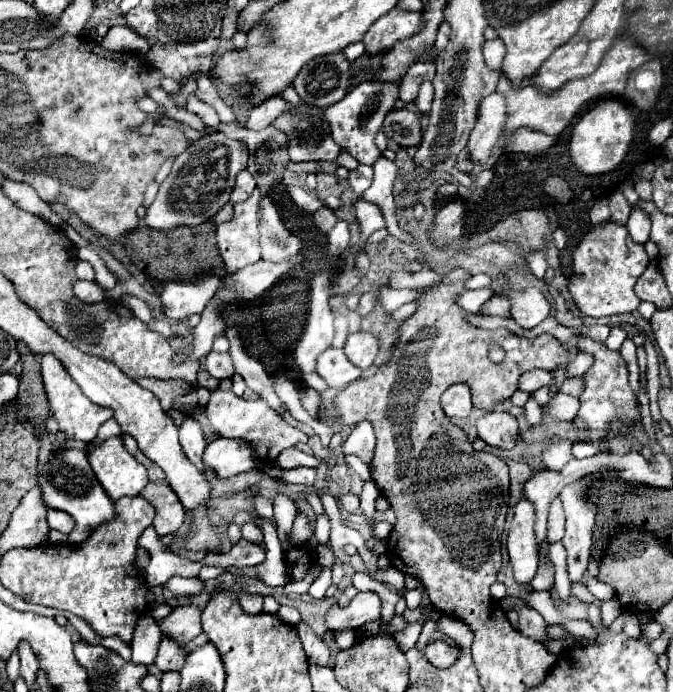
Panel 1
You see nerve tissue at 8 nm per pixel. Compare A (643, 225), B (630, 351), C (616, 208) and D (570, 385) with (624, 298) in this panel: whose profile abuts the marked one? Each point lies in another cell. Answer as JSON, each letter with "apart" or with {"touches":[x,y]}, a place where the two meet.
{"A":{"touches":[631,237]},"B":"apart","C":{"touches":[618,222]},"D":"apart"}

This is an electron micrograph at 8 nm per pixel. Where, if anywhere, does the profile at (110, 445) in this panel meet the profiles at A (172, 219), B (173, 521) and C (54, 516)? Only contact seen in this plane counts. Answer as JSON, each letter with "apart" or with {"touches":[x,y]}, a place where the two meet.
{"A":"apart","B":{"touches":[144,487]},"C":"apart"}

